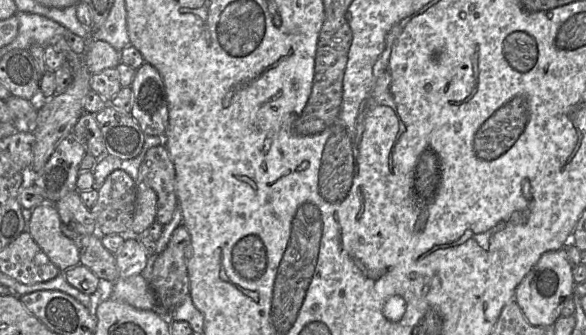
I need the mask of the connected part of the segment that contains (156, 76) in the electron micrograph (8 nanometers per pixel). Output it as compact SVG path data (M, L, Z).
M144 62L136 70L130 87L134 95L131 116L145 136L164 136L169 114L161 74L153 65Z

